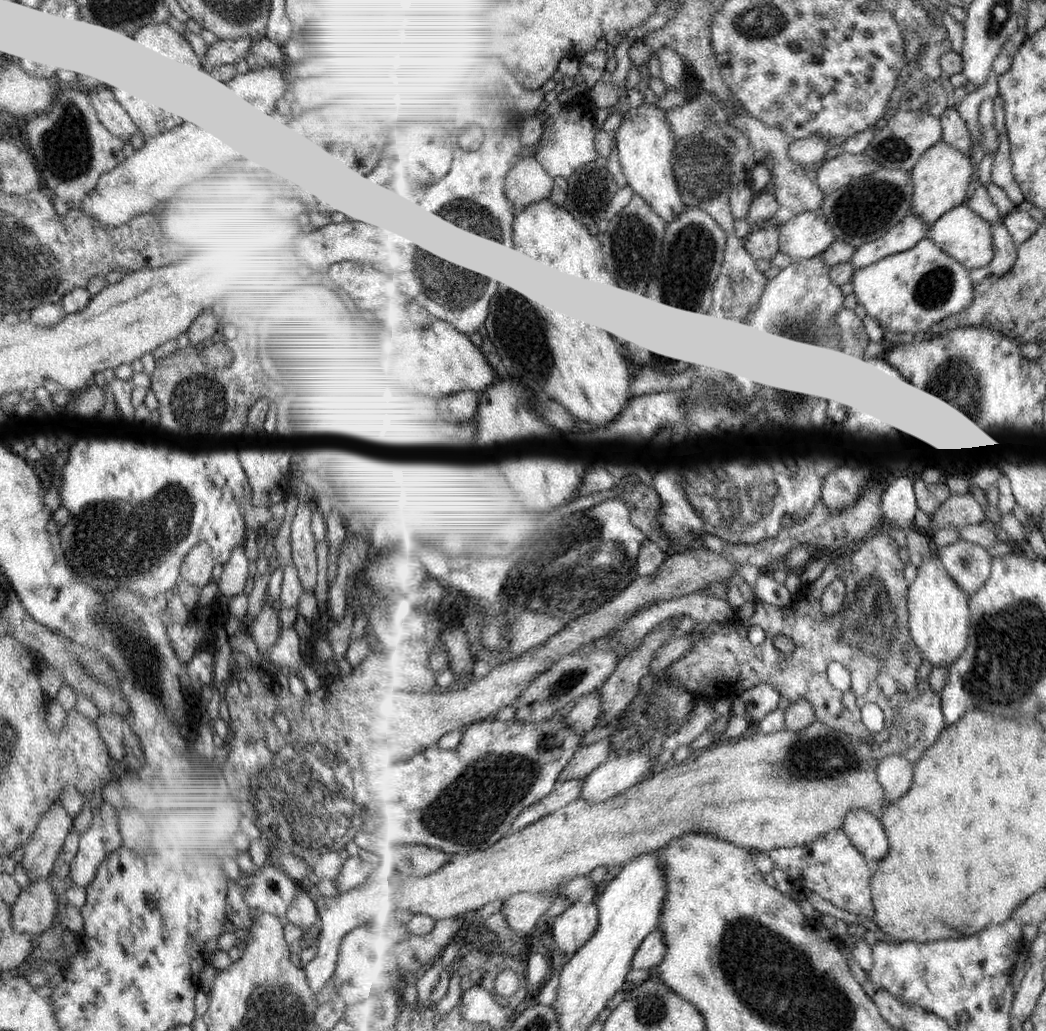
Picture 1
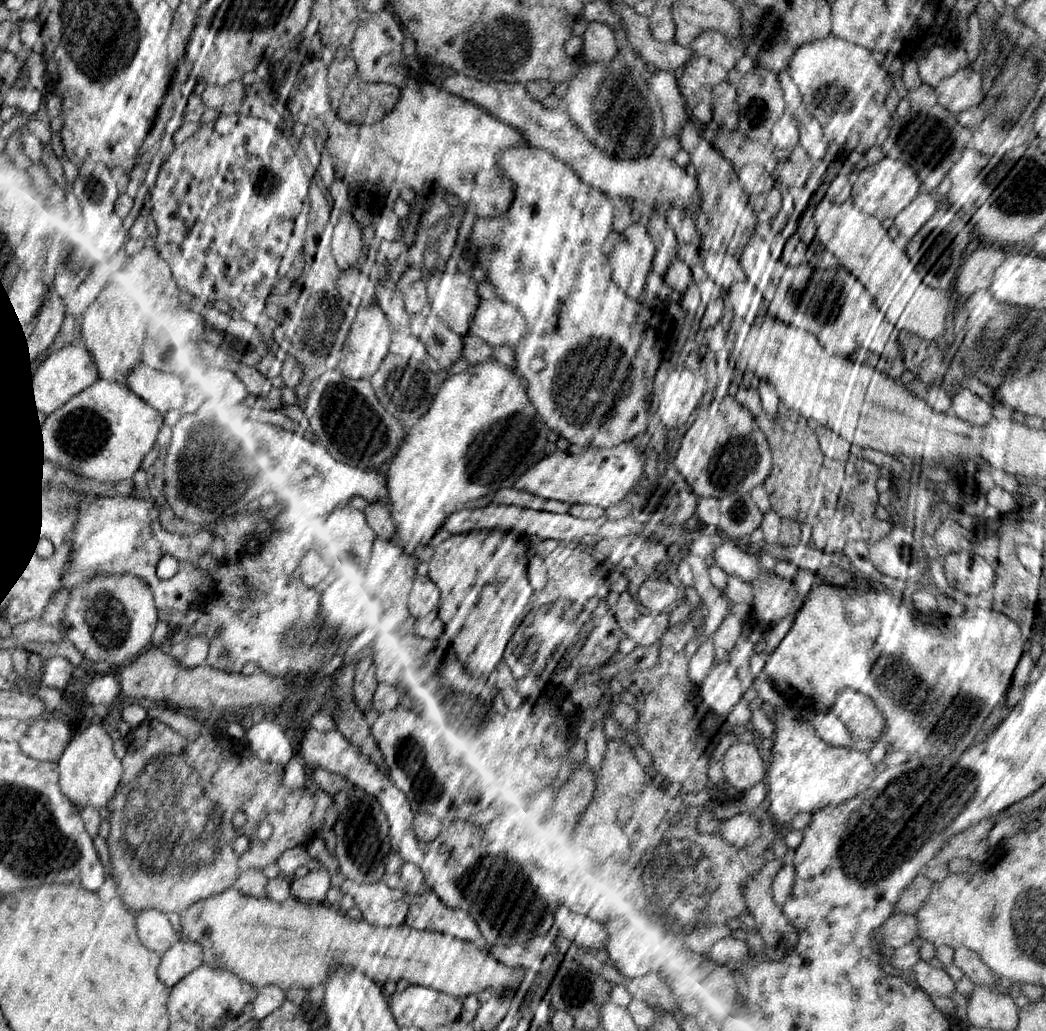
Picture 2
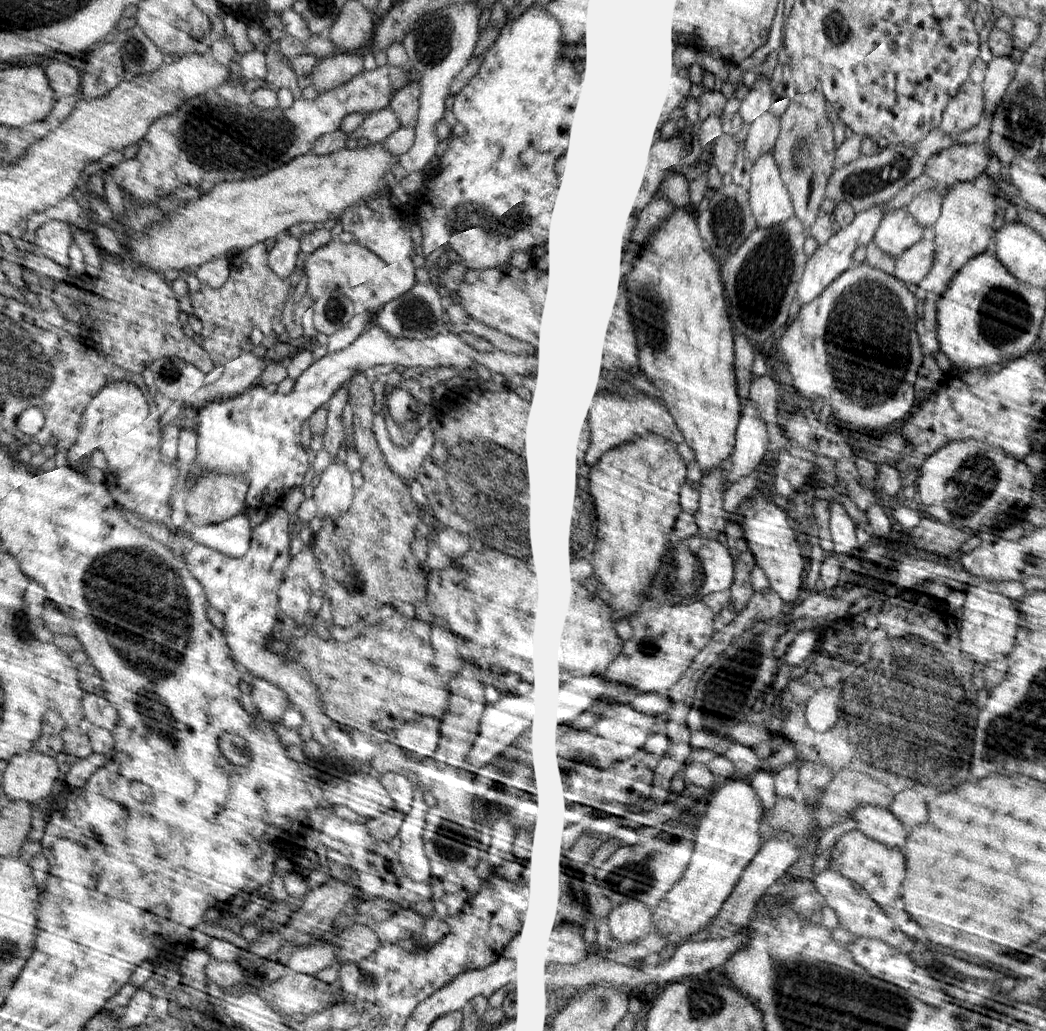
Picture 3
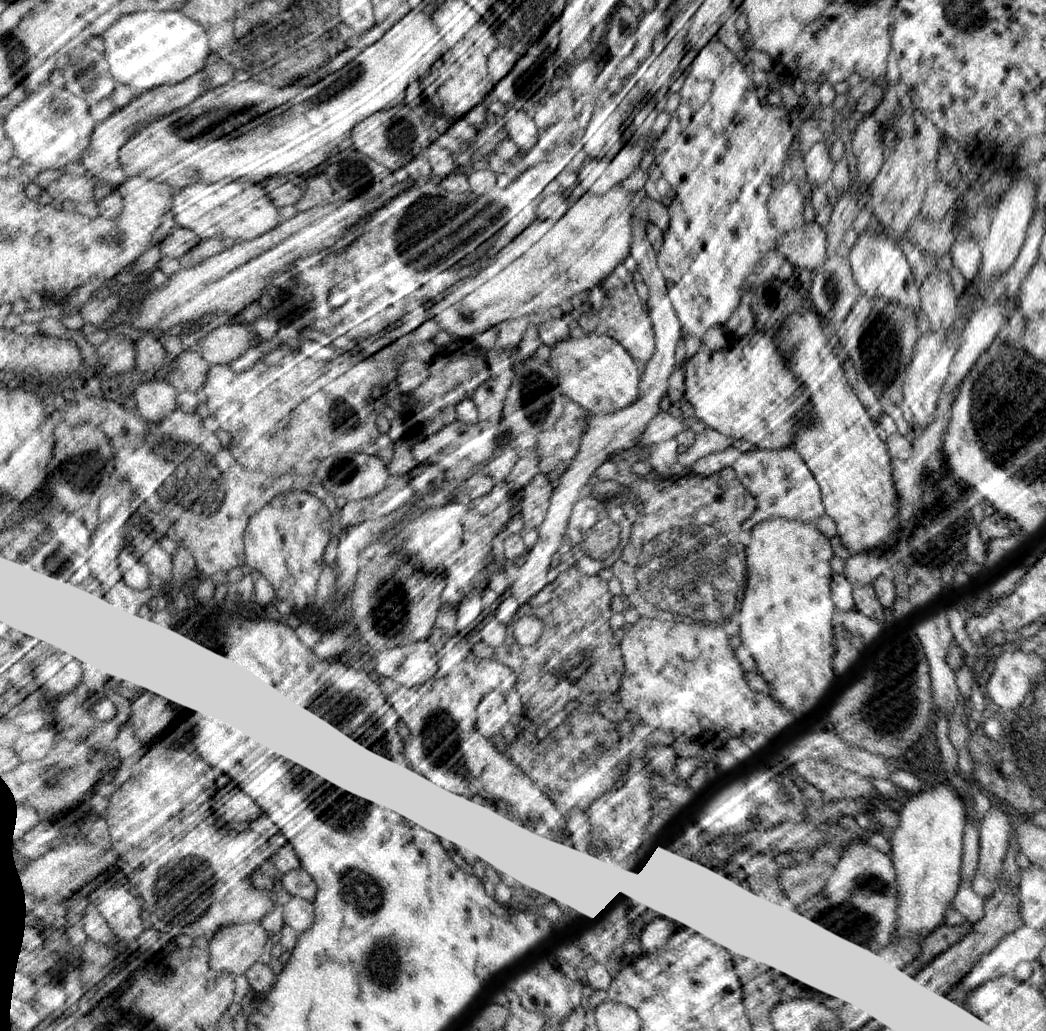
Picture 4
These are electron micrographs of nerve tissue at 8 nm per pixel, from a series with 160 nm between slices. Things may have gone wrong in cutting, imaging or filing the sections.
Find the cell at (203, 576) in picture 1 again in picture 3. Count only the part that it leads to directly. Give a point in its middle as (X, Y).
(213, 499)

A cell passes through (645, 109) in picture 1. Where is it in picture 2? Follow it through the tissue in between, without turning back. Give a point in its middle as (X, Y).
(368, 342)

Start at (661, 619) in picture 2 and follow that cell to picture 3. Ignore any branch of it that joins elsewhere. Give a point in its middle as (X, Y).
(407, 464)

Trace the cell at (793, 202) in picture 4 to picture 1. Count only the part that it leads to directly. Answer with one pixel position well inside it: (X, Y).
(526, 182)

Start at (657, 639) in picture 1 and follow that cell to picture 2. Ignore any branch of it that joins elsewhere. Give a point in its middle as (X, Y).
(351, 720)

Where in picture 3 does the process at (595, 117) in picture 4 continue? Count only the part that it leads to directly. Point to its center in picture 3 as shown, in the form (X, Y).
(406, 103)

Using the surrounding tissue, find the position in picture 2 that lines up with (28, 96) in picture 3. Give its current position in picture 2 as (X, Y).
(1000, 286)

